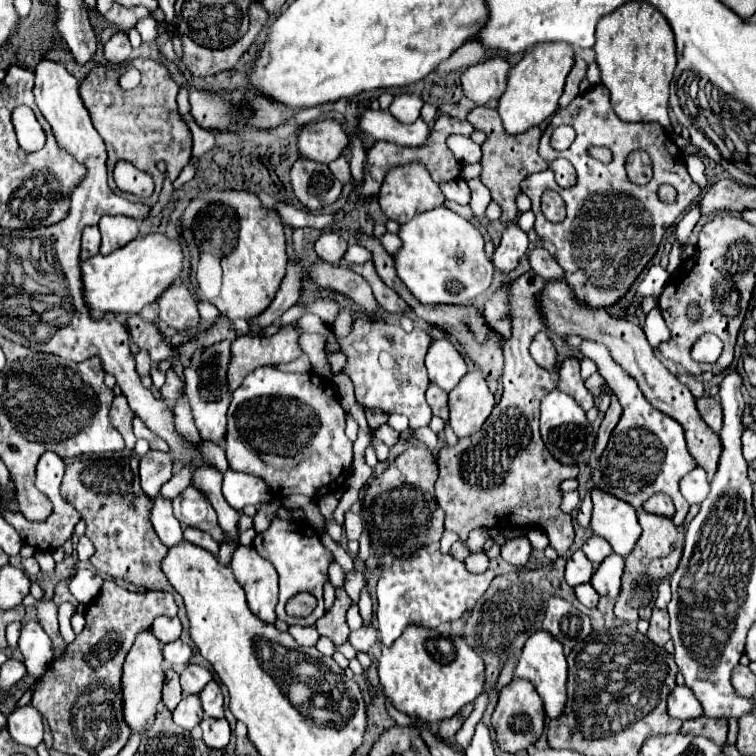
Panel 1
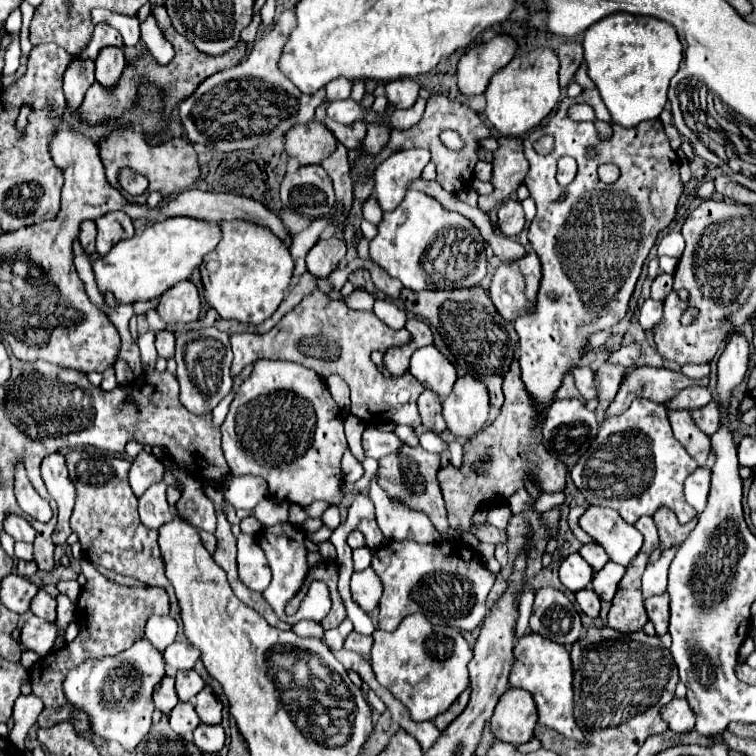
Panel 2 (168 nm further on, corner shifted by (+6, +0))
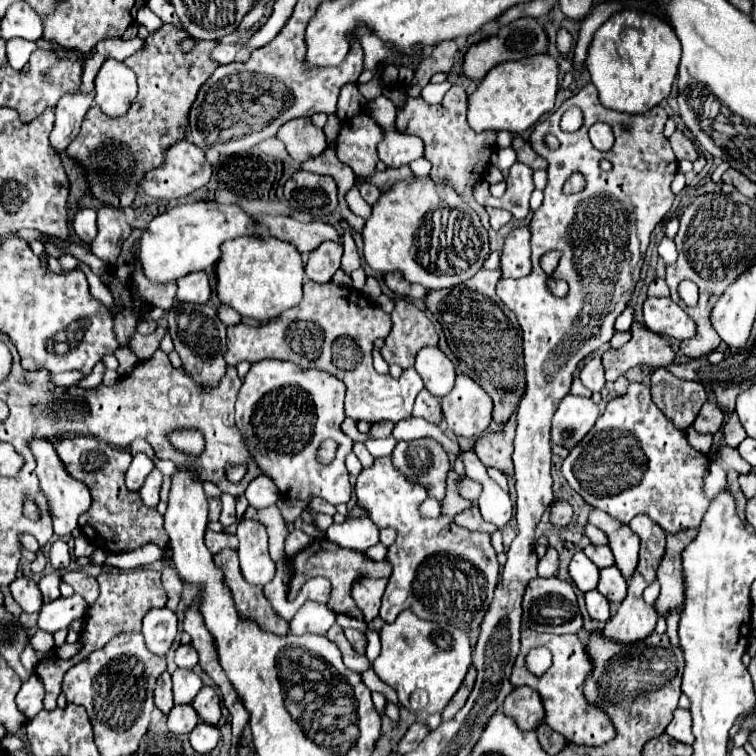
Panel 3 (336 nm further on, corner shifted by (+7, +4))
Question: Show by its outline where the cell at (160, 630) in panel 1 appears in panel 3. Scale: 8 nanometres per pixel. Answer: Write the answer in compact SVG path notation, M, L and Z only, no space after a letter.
M162 607L162 609L150 609L144 617L142 623L142 635L146 639L146 647L164 657L176 637L178 631L178 621L176 621L176 613Z

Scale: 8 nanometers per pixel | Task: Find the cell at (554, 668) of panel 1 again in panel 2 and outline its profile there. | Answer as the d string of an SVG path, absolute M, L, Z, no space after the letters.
M529 633L519 637L515 645L515 665L509 677L511 687L525 689L533 695L539 711L539 723L547 725L561 735L575 739L579 743L585 743L583 731L579 729L575 715L573 715L573 665L567 647L547 641L545 637L539 637L537 633Z

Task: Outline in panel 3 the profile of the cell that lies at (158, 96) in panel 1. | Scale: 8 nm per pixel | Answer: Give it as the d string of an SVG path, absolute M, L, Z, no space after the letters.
M182 139L180 143L174 143L166 149L166 161L160 167L150 169L142 177L140 187L148 197L154 197L154 199L164 199L164 201L182 199L182 197L190 195L192 191L204 187L210 181L210 175L212 175L212 167L206 161L204 151L198 149L198 145L190 143L188 139Z

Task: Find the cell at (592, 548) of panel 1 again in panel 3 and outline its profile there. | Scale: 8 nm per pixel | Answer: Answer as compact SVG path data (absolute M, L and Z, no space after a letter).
M588 545L584 549L584 555L598 567L598 569L604 569L604 567L612 567L614 565L614 557L610 553L610 547L608 545Z

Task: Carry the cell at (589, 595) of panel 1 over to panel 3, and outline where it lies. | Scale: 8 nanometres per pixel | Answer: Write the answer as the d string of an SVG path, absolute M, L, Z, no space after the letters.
M596 589L588 591L586 595L586 609L590 613L592 619L598 619L598 621L608 621L610 617L610 607L608 607L608 601L604 595L600 595Z

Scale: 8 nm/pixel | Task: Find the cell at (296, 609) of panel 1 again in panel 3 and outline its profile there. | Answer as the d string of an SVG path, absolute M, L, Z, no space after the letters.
M314 539L304 551L300 551L296 557L292 557L292 569L294 569L294 575L292 575L292 585L290 585L290 591L288 591L288 601L292 601L298 591L302 589L302 585L310 579L310 577L316 577L316 575L322 575L322 577L328 577L332 579L332 595L330 595L330 611L334 613L344 613L348 617L356 617L356 619L364 619L362 617L362 611L356 607L356 603L352 601L350 597L350 587L352 583L362 577L364 573L370 575L370 577L388 577L390 575L390 567L384 565L384 561L376 563L372 559L368 559L364 553L358 553L358 551L352 551L352 549L342 549L334 543L330 543L328 539Z

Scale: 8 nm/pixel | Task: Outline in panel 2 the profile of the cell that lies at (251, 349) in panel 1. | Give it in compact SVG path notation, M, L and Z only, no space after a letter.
M313 291L287 313L269 333L237 333L231 335L231 349L235 353L231 375L237 377L245 365L257 359L287 359L297 361L309 369L315 369L323 379L339 375L351 387L351 415L365 423L399 423L419 427L421 417L417 411L417 397L423 393L423 385L407 371L401 377L385 377L371 361L371 351L385 351L391 345L403 345L409 341L407 329L387 327L373 311L353 311L341 299L329 299L321 291Z

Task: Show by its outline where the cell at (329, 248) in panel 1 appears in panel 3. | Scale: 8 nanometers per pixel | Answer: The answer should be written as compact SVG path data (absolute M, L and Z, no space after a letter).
M324 241L318 245L306 263L306 275L312 281L318 283L328 283L336 269L340 267L340 257L342 257L342 243L338 245L336 241Z

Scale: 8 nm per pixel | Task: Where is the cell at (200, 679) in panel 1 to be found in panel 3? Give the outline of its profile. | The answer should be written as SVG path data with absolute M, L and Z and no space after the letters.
M176 669L172 673L174 703L190 703L202 687L200 677L192 669Z

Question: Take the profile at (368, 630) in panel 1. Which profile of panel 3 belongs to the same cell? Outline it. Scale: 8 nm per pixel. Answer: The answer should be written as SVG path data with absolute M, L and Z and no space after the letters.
M346 629L344 633L346 633L346 639L350 641L350 645L352 645L360 655L364 655L364 651L366 651L366 635L360 633L360 631L356 631L356 629Z

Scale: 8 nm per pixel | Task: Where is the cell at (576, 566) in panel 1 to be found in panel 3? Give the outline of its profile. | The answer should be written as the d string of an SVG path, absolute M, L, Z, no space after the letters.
M578 551L572 557L572 561L568 565L568 571L570 571L572 581L576 583L576 587L582 593L596 589L596 585L598 585L598 567L582 551Z

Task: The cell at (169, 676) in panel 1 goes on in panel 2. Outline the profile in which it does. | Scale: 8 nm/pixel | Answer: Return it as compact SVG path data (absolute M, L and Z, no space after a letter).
M163 677L161 683L157 685L155 693L153 693L153 699L155 699L155 707L157 707L161 713L169 715L171 709L179 703L177 693L175 693L175 679L173 679L173 677Z

